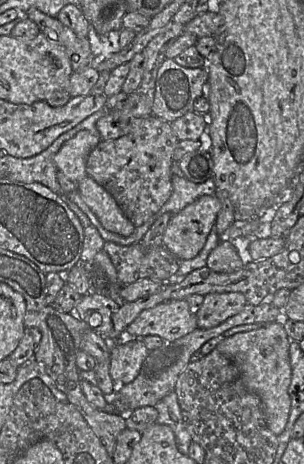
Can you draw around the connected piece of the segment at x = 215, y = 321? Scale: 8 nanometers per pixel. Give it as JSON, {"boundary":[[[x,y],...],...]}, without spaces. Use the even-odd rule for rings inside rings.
{"boundary":[[[240,292],[210,293],[196,311],[197,328],[207,329],[219,325],[240,312],[247,304]]]}

